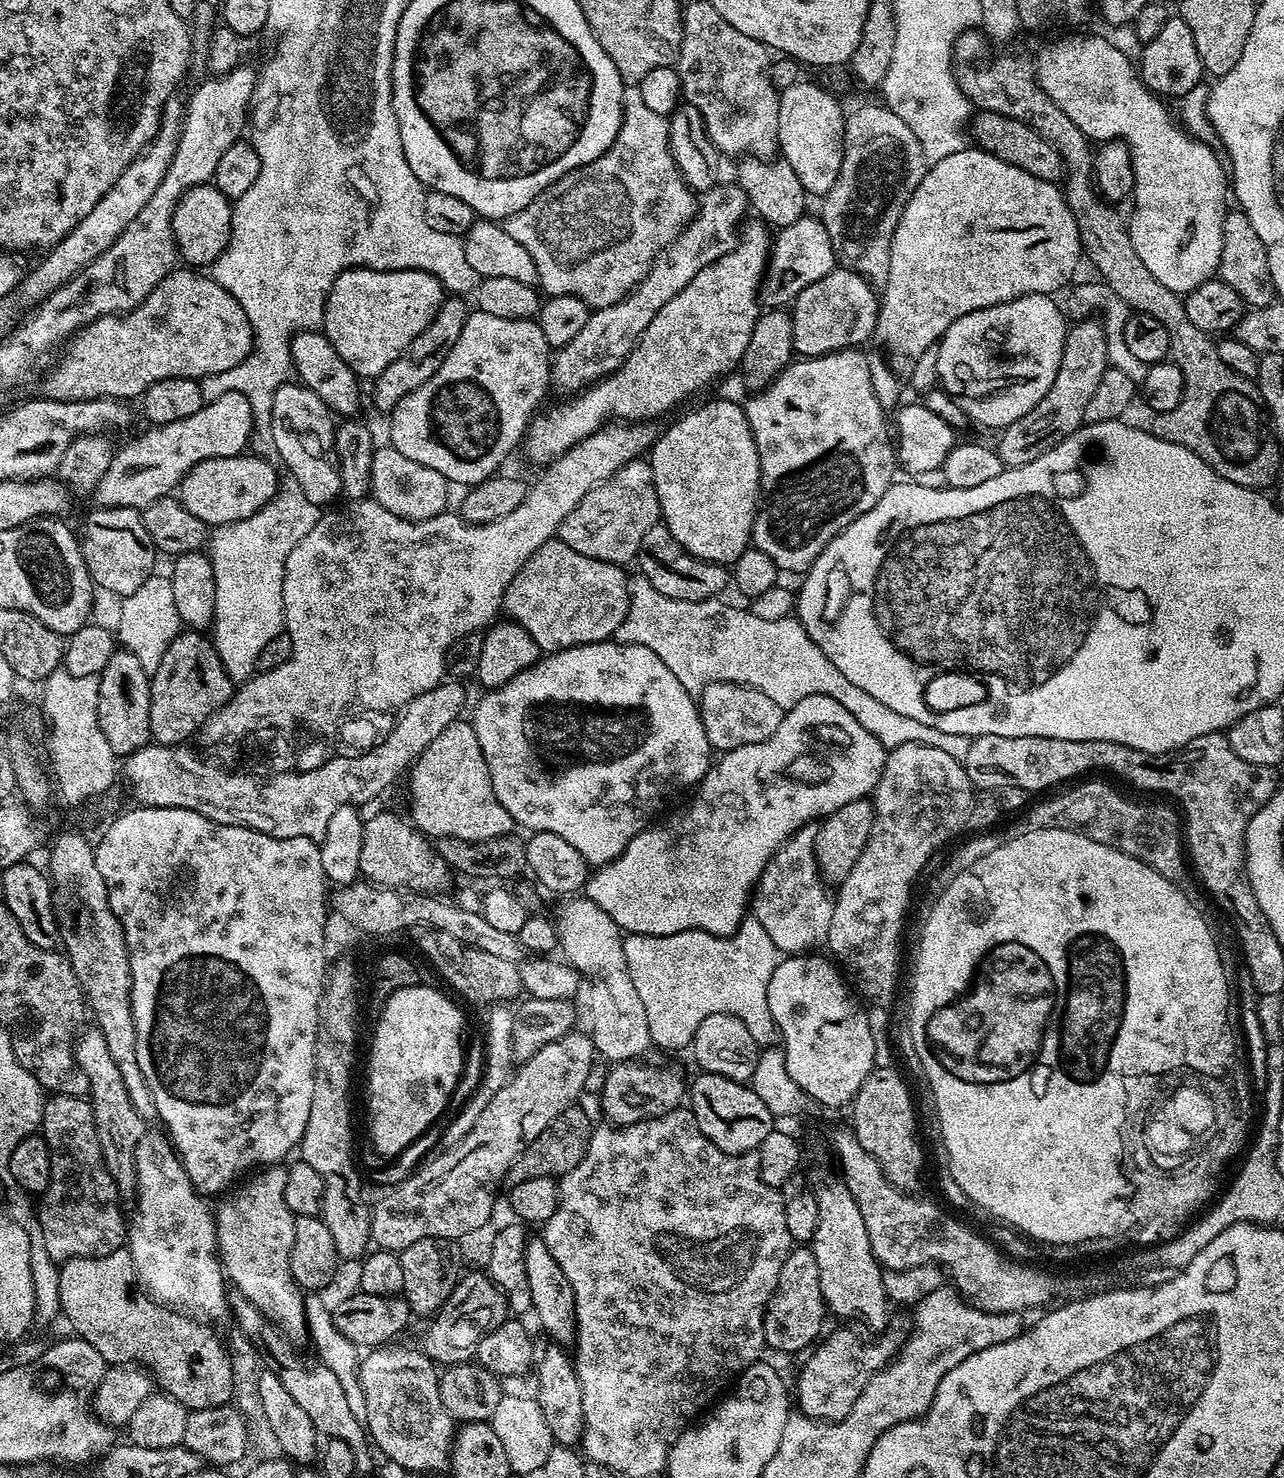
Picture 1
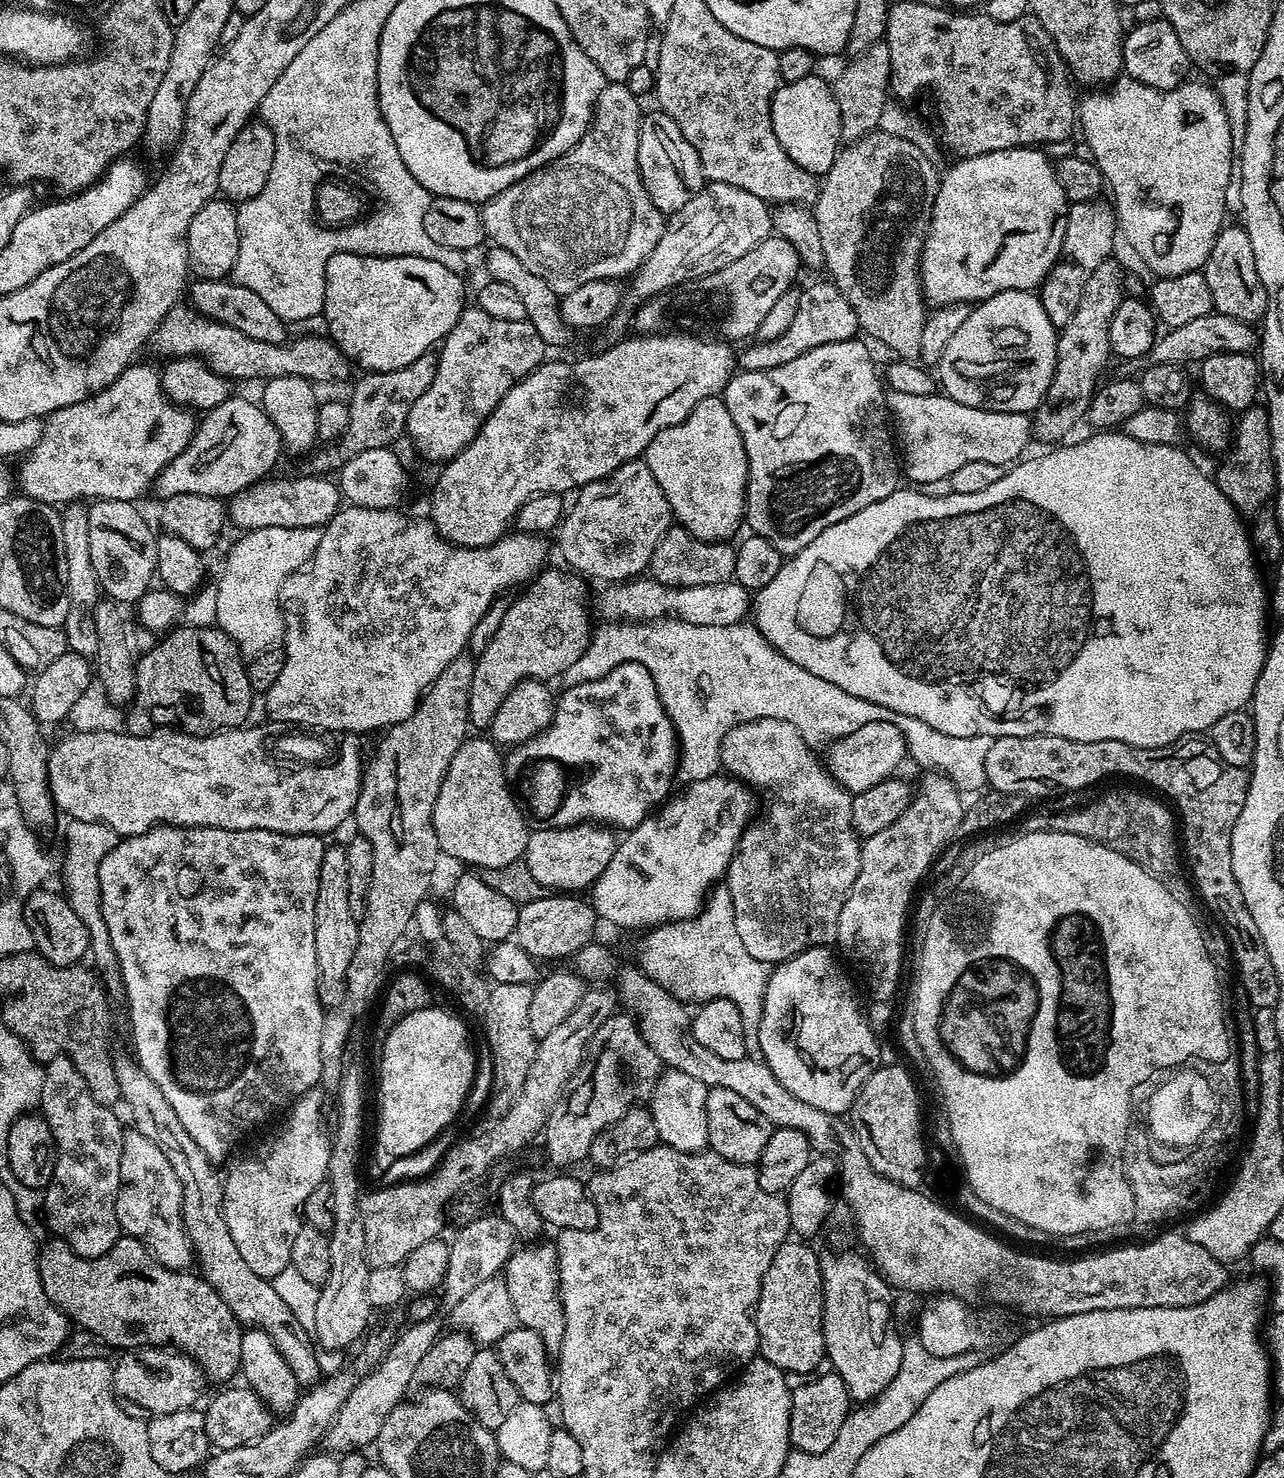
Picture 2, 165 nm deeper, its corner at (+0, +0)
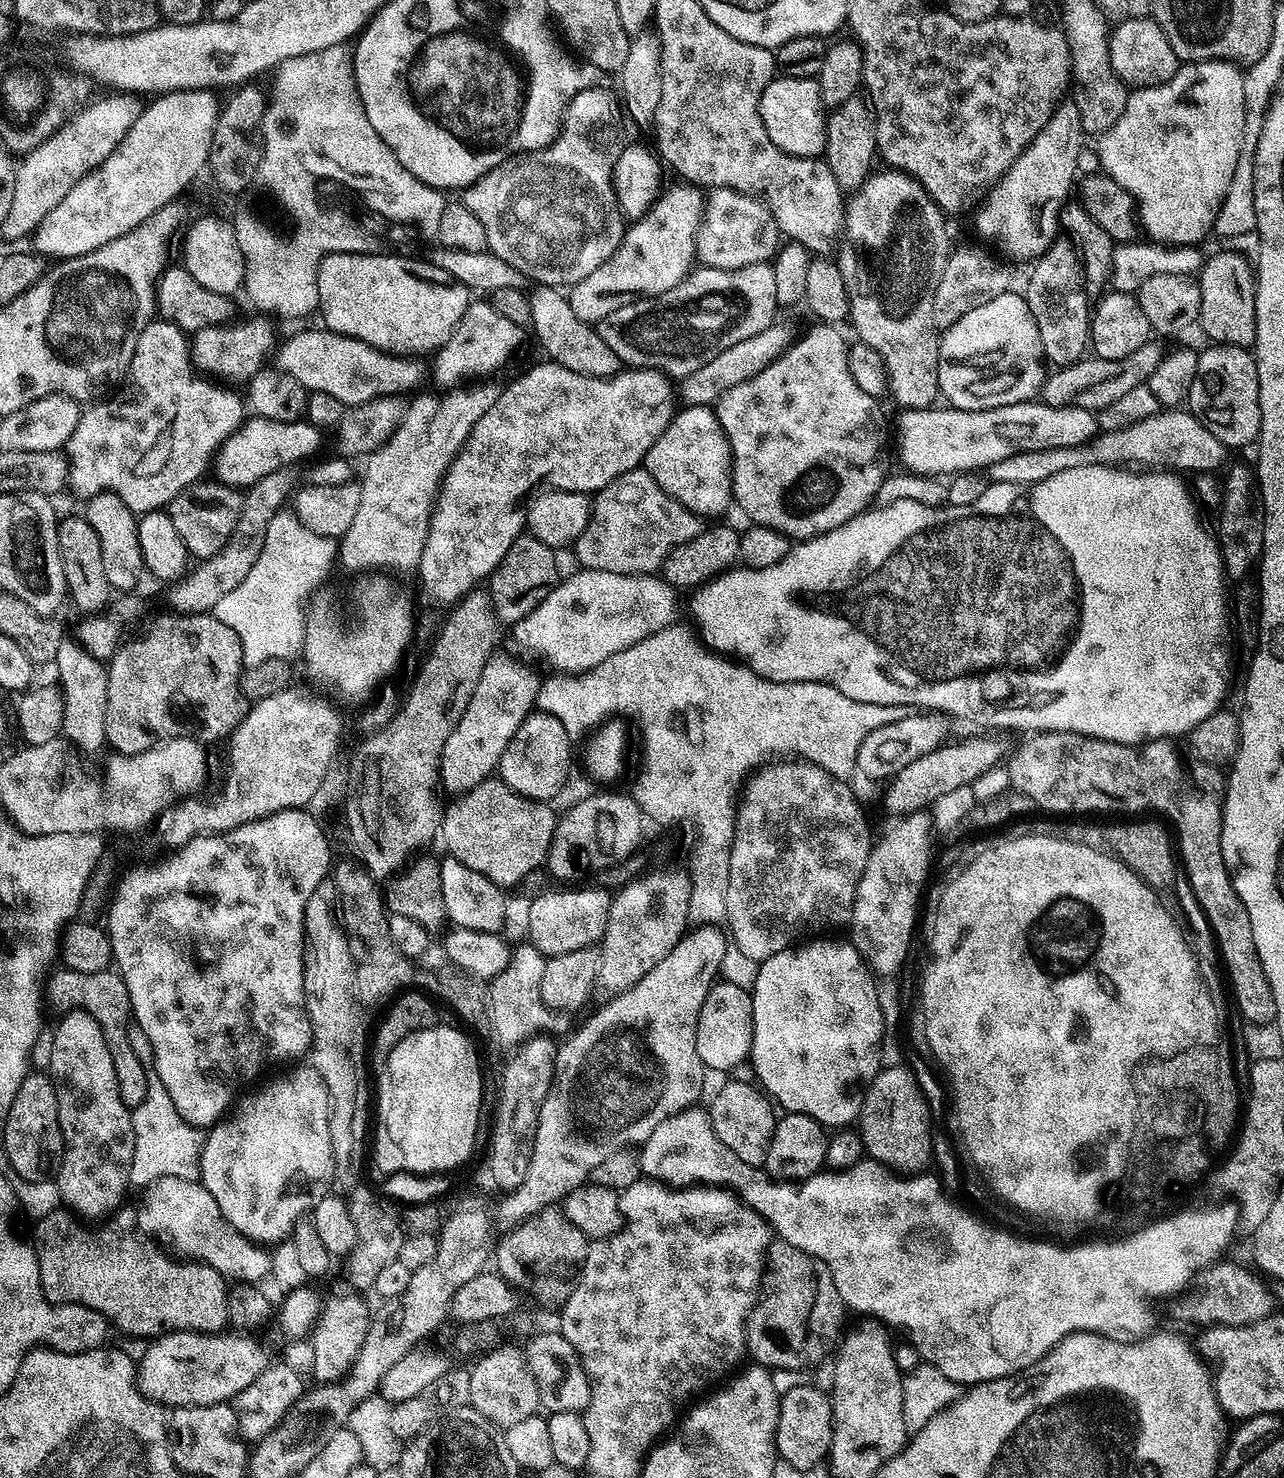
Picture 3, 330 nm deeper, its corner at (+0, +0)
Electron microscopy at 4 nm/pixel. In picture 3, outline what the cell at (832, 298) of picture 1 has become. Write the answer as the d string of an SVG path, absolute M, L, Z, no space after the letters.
M773 322L762 330L762 334L754 334L751 338L746 338L743 342L736 342L734 346L726 346L722 354L714 354L706 366L701 366L699 370L694 370L694 374L686 374L678 380L678 400L684 406L712 406L717 400L726 394L726 390L734 390L734 386L754 378L754 374L762 374L766 366L774 361L788 348L793 341L794 335L781 322Z

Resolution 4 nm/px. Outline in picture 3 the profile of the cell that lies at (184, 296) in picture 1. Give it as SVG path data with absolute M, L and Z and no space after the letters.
M323 326L296 333L274 356L275 367L302 382L309 392L331 394L345 406L370 403L380 397L404 398L407 392L415 393L415 388L424 380L424 372L426 376L425 365L423 368L420 363L411 356L394 356L358 338L329 332Z

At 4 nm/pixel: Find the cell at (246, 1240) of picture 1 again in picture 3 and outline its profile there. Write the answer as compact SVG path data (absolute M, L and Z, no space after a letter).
M300 1066L289 1067L285 1076L276 1076L257 1092L241 1100L239 1097L231 1111L207 1129L200 1150L199 1183L214 1194L214 1202L218 1202L218 1210L222 1210L226 1222L261 1246L275 1246L280 1241L287 1241L292 1227L305 1219L324 1196L329 1195L331 1188L328 1187L333 1187L336 1174L330 1142L326 1082L322 1082L318 1070L310 1066L296 1067Z

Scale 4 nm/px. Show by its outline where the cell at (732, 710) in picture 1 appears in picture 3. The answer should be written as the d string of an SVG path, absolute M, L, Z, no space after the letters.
M780 762L757 771L743 789L736 816L736 838L730 852L730 887L726 890L724 920L731 943L746 958L763 962L805 938L831 933L831 928L851 921L858 882L862 870L866 870L874 835L859 802L852 797L850 785L848 780L839 780L816 764Z

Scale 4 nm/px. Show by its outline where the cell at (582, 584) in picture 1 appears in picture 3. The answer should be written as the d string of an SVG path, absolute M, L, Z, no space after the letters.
M493 655L482 670L482 678L478 678L478 686L474 686L474 694L470 694L470 703L462 718L458 718L458 726L450 730L450 738L446 738L446 746L442 746L440 755L440 784L448 792L465 794L489 779L499 769L500 759L518 726L533 711L536 695L541 683L528 672L523 672L516 664Z

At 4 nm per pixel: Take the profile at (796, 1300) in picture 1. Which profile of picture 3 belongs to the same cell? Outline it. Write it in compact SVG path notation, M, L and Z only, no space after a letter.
M773 1239L768 1245L759 1293L744 1326L747 1355L753 1356L757 1365L769 1370L808 1368L811 1364L818 1363L828 1351L833 1351L834 1345L842 1336L840 1327L844 1324L844 1315L844 1303L838 1294L838 1286L834 1286L834 1278L830 1278L826 1262L806 1254L806 1250L798 1250L798 1246L790 1246L790 1242Z

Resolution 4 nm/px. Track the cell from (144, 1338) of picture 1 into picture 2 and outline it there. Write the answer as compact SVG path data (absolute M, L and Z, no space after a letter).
M121 1235L120 1239L114 1242L114 1246L106 1254L102 1254L98 1258L82 1258L78 1254L74 1254L74 1250L70 1250L70 1246L66 1246L66 1242L55 1238L48 1238L48 1241L39 1245L36 1261L38 1262L38 1270L42 1278L42 1290L46 1290L46 1298L50 1298L53 1306L60 1309L73 1325L76 1324L80 1328L85 1328L92 1336L97 1336L104 1344L109 1344L115 1350L131 1350L134 1348L142 1348L145 1346L175 1346L179 1351L185 1352L187 1356L200 1366L205 1377L209 1381L224 1380L220 1382L228 1382L233 1375L234 1377L240 1371L240 1359L242 1358L242 1325L239 1320L234 1318L234 1314L230 1310L230 1306L226 1306L226 1302L222 1302L222 1298L218 1294L218 1290L214 1290L204 1281L203 1276L192 1270L177 1270L175 1268L167 1268L157 1262L150 1255L144 1244L134 1236Z

